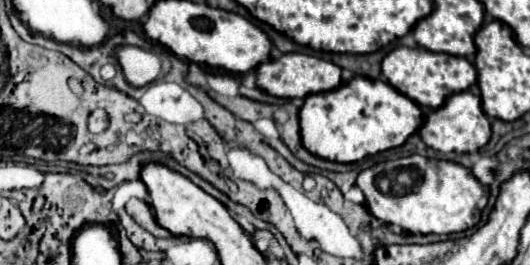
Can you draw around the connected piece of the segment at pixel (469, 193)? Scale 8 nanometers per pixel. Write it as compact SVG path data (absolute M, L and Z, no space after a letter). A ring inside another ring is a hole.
M408 156L390 162L380 162L360 172L356 186L366 194L366 208L372 216L386 224L402 226L420 234L456 234L476 226L482 218L482 210L490 200L488 188L472 174L470 168L450 160L430 160L424 156ZM406 170L422 170L424 178L414 192L402 194L402 174Z

